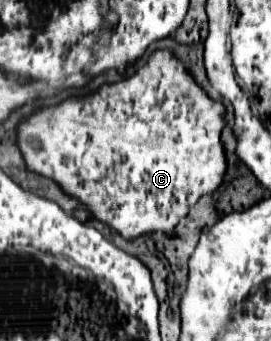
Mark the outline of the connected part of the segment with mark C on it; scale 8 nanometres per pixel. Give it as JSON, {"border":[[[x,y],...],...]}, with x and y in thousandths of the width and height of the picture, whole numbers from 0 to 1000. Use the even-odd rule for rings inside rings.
{"border":[[[579,147],[554,167],[539,191],[517,199],[502,217],[480,226],[483,235],[439,240],[439,246],[380,246],[365,270],[321,287],[255,287],[225,299],[218,311],[159,317],[129,328],[114,346],[100,346],[70,370],[70,434],[85,446],[85,463],[107,487],[107,499],[144,504],[188,528],[203,528],[255,575],[277,575],[292,592],[306,592],[358,645],[402,657],[417,674],[432,674],[454,698],[498,698],[535,680],[624,680],[624,669],[646,669],[646,657],[697,622],[697,610],[764,563],[786,563],[823,522],[830,504],[830,452],[823,452],[823,422],[815,422],[815,381],[823,381],[823,305],[786,299],[690,217],[683,194],[631,164],[616,147]]]}

